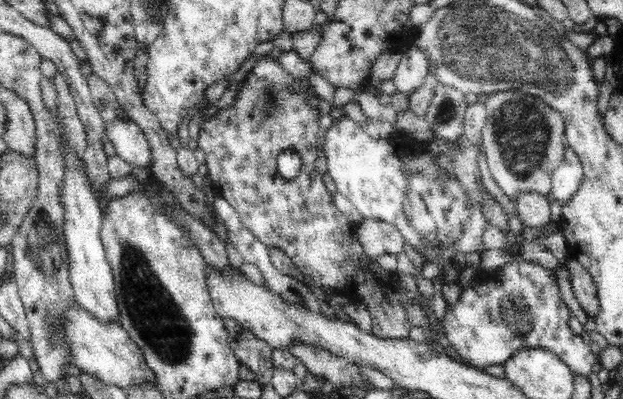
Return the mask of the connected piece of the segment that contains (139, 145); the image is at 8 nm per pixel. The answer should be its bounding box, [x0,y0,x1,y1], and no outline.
[105,117,152,167]

